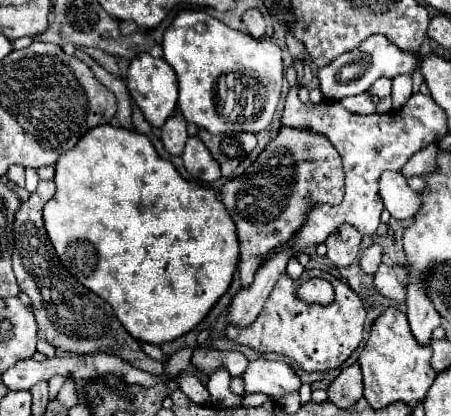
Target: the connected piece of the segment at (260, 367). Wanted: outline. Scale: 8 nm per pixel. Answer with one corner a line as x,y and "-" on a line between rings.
255,360
249,362
247,372
243,374
245,390
259,392
273,400
279,400
283,394
299,392
301,378
285,362
273,360

